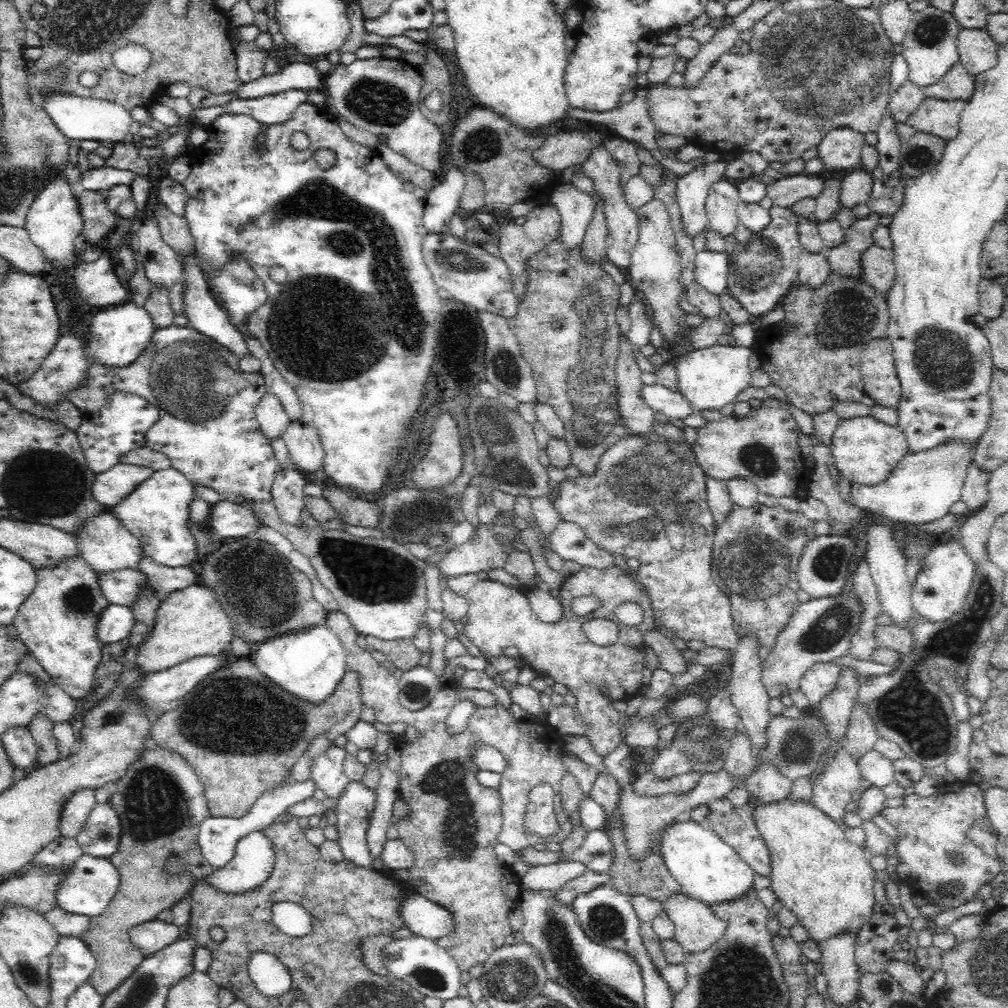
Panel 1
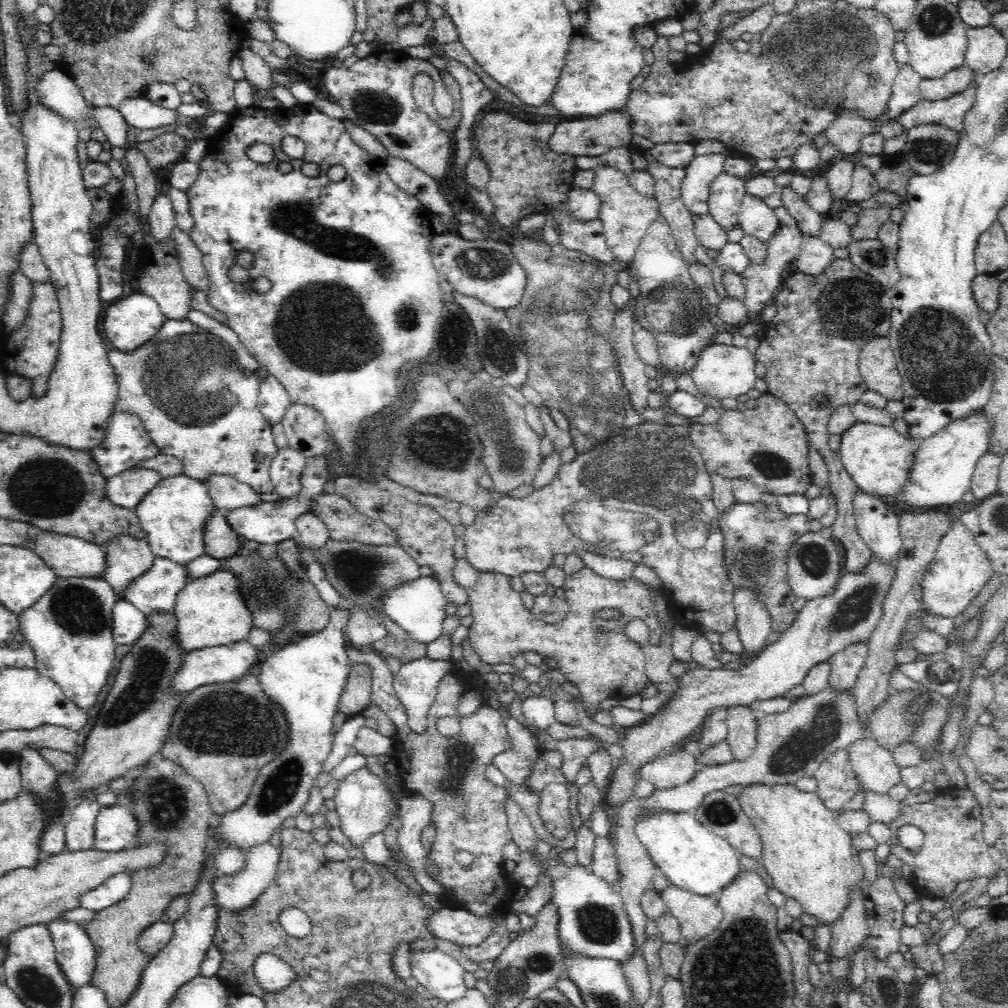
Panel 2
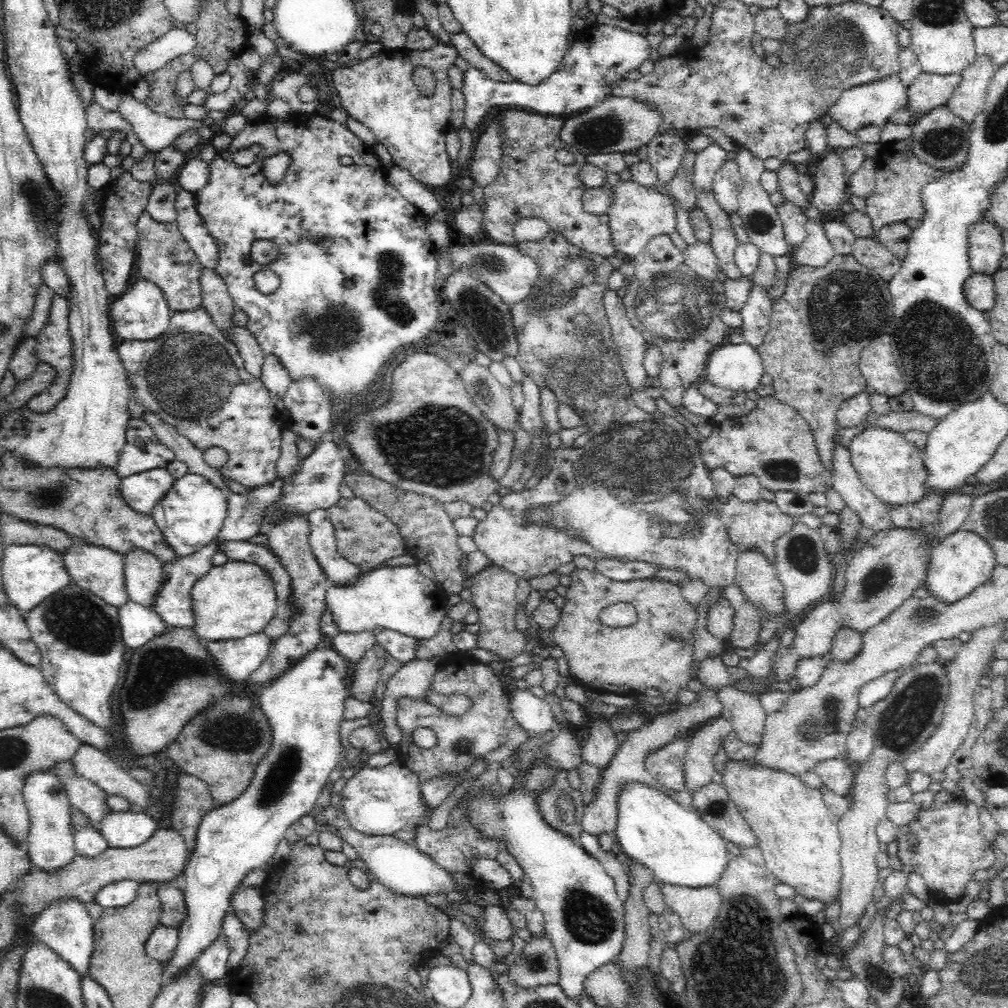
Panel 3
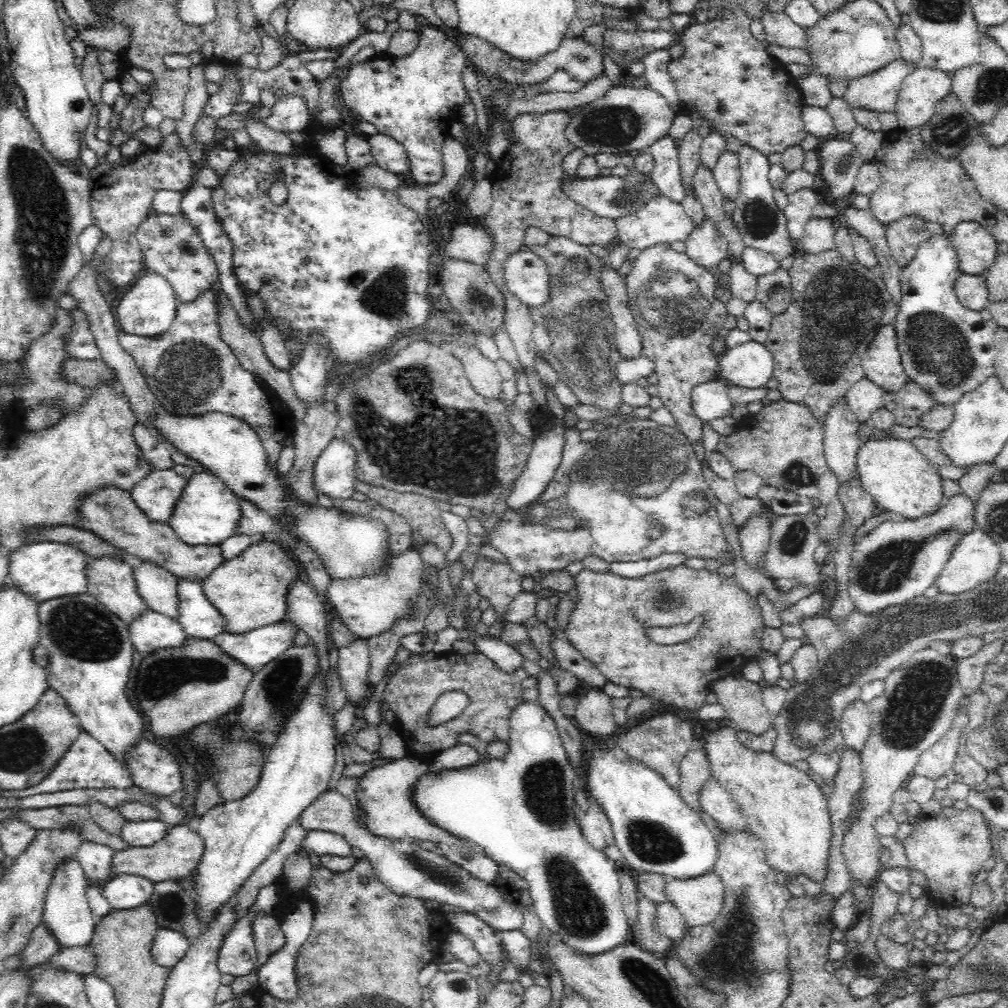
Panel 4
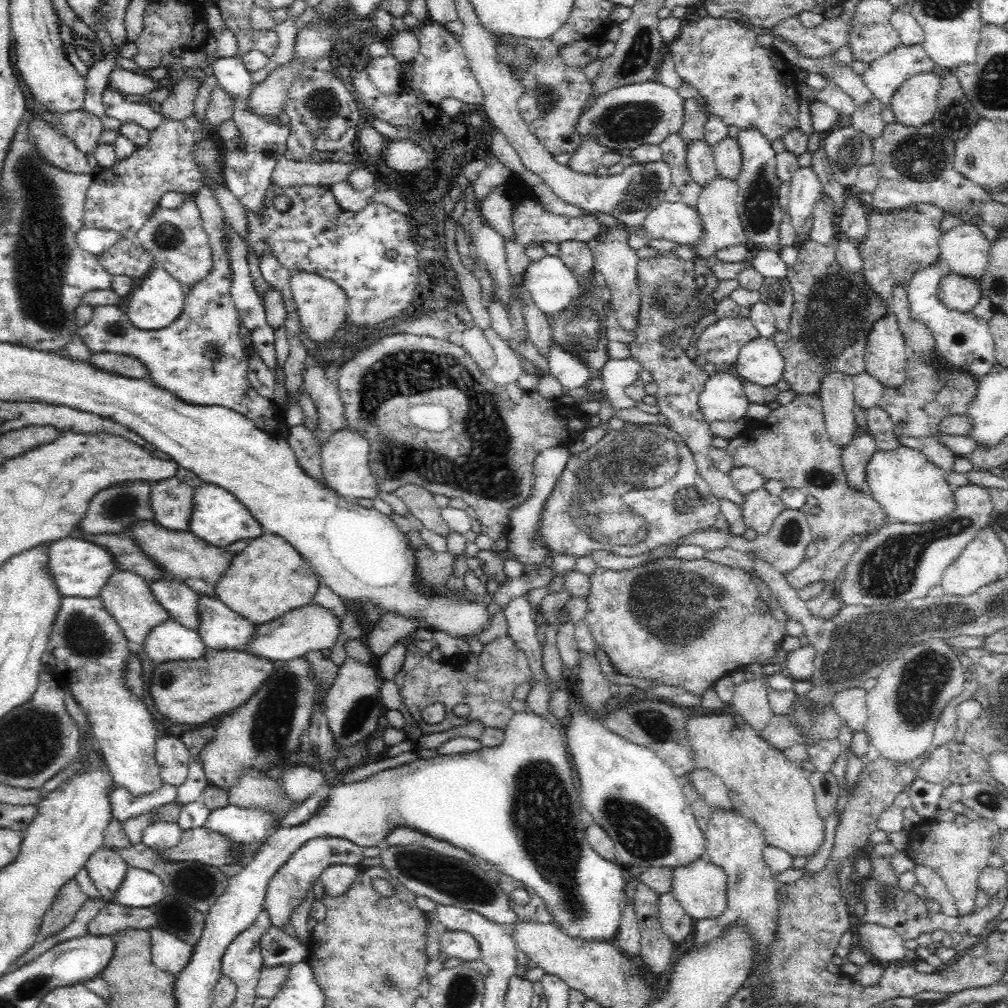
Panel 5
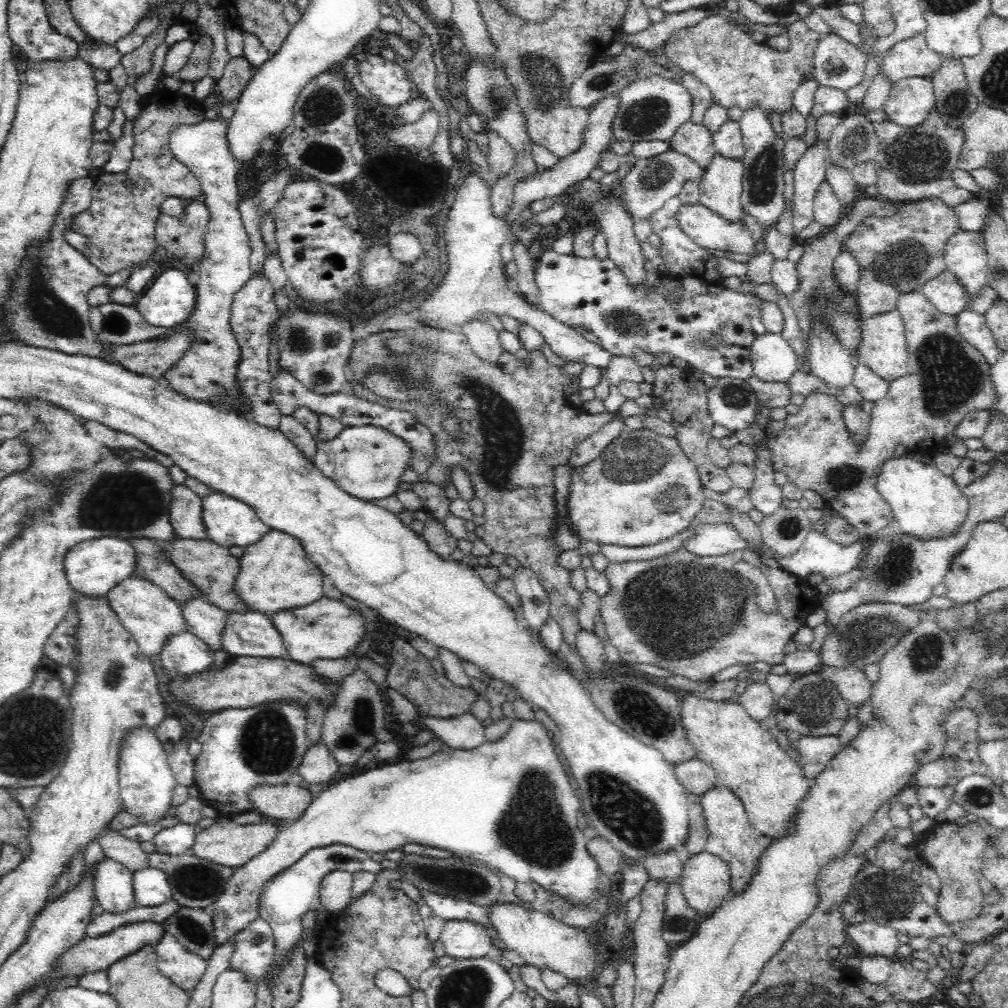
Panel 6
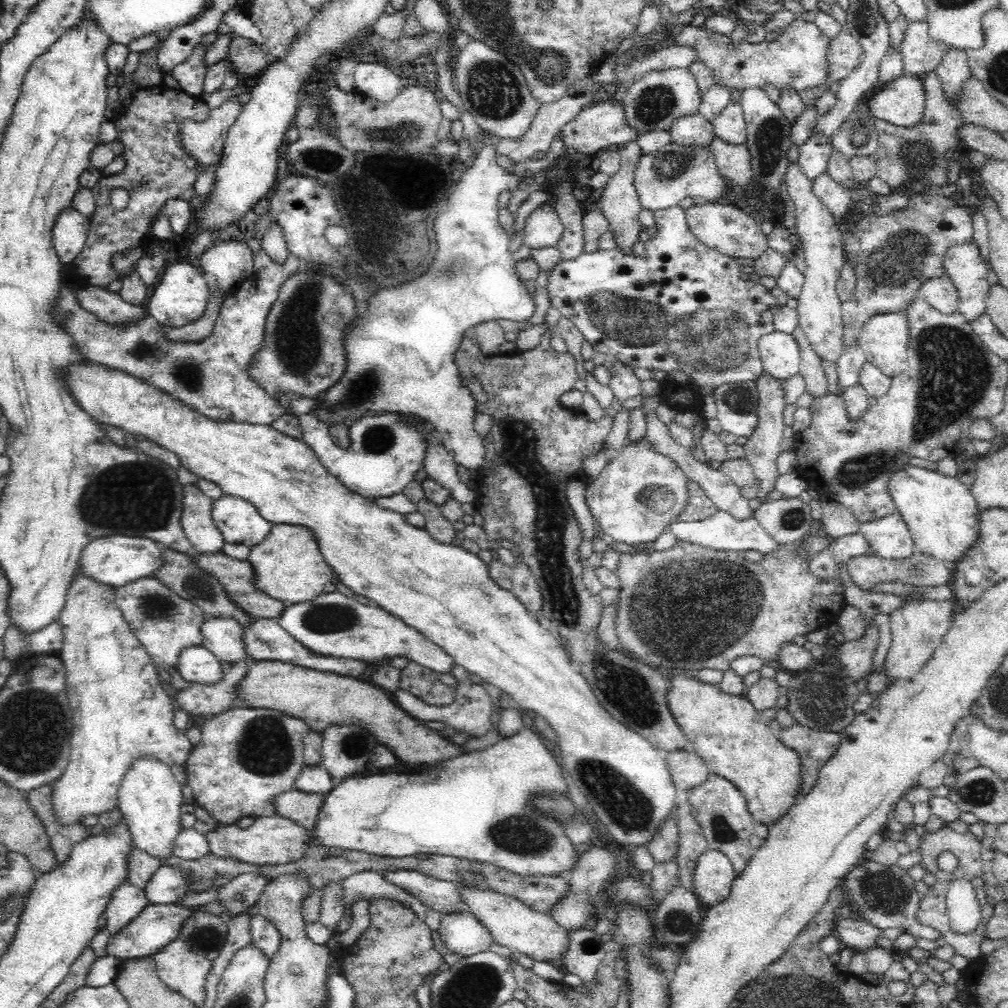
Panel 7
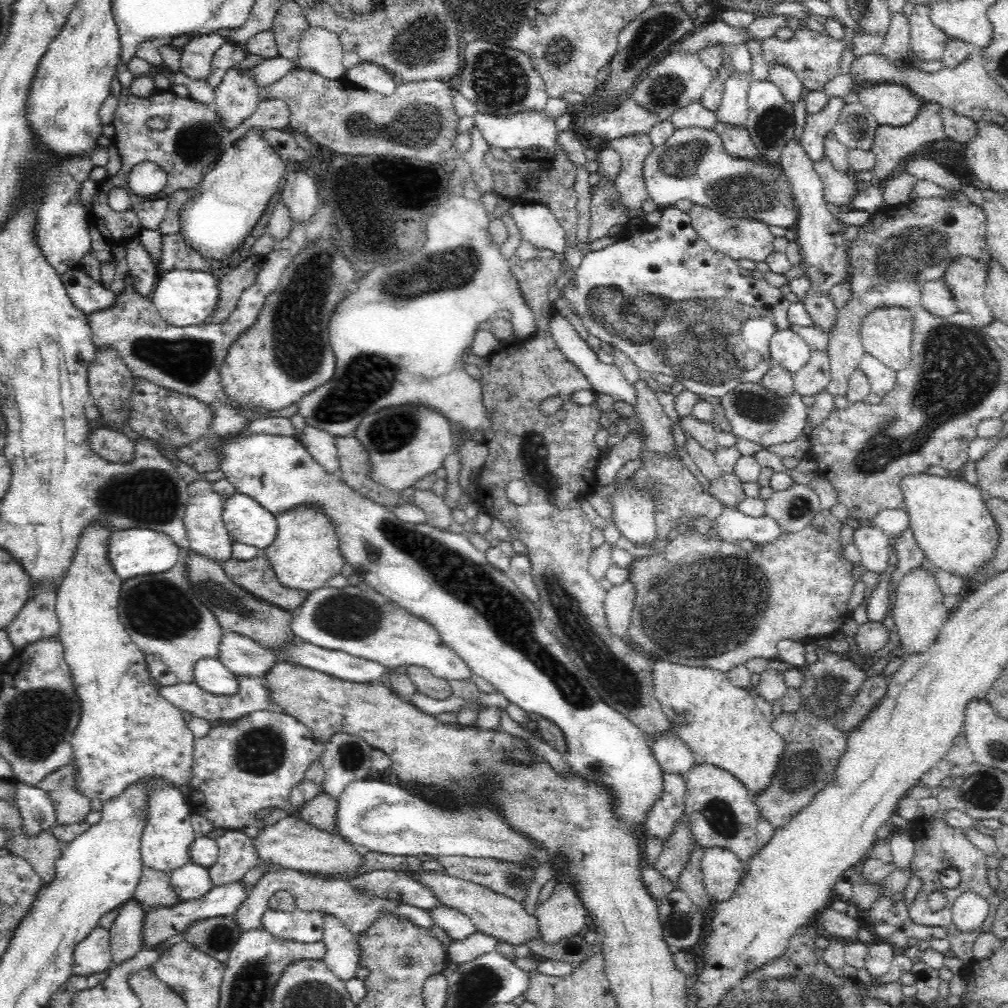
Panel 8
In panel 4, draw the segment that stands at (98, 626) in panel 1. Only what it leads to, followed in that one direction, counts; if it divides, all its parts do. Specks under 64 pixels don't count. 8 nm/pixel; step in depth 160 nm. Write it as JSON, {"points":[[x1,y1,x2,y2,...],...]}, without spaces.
{"points":[[151,608,127,624,129,639,133,648,142,655,152,651,180,646,188,636,176,619,154,612]]}

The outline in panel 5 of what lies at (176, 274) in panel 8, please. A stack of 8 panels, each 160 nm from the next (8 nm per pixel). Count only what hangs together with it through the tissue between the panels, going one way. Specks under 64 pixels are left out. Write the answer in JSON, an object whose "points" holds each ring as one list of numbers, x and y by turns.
{"points":[[154,265,140,282,140,286,130,294,125,313,131,325,140,330,160,330,160,328,166,328,173,320,176,320,177,316,180,316,185,296,186,291,183,286,162,267]]}

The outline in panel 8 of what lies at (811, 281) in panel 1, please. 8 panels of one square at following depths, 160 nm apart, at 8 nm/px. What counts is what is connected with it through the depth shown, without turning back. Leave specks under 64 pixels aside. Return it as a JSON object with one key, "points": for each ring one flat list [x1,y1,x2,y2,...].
{"points":[[825,156,813,167,814,172,822,181,825,200,836,208,846,206,846,204,851,205,852,200,858,193,854,175,838,172]]}

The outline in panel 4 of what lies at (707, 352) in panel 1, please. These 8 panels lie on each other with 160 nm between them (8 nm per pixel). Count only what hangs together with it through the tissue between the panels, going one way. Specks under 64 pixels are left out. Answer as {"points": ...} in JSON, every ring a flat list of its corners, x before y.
{"points":[[753,340,725,349,717,361,717,376,728,386,763,388,773,377,772,355]]}

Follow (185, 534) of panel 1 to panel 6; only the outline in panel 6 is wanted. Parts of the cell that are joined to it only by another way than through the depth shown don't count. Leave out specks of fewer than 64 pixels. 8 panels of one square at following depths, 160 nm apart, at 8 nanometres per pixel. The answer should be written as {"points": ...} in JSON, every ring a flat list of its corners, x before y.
{"points":[[212,491,202,499,202,524,206,531,206,537,219,546,229,548,230,546,246,547,255,544,266,534,268,528,257,514,245,502,236,497,225,495,221,492]]}

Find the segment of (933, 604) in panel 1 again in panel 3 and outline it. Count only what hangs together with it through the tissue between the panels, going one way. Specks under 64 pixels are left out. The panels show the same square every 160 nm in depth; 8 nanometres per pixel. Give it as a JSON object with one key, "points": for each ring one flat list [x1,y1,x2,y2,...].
{"points":[[960,528,949,534,947,538,929,554,925,570,924,587,928,592,944,604,954,604,968,596,975,588,985,585,994,572,997,564,992,548,984,538,974,531]]}

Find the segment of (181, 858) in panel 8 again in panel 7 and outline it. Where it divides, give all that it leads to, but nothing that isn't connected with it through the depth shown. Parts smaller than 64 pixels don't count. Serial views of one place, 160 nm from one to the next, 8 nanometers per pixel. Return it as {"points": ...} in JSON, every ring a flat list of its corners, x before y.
{"points":[[142,756,129,764,119,786,117,808,123,814,134,844,160,860,171,856,171,842,183,828,180,823,181,785,164,761]]}

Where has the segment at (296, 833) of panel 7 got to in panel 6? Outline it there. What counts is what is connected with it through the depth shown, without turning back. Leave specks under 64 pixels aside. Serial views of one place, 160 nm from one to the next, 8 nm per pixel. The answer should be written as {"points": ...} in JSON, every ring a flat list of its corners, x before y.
{"points":[[264,815,262,824,240,825,229,819,220,820,220,822,216,822,208,828,196,828,195,841,189,848,189,854,235,870,240,865,248,862,253,856,262,852,268,846,268,843,272,842,280,827,274,826,269,820,270,817]]}

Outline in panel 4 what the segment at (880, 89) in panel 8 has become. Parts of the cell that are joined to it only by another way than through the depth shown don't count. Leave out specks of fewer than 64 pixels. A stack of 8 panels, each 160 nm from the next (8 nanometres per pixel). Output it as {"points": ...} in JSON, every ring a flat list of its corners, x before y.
{"points":[[923,66,914,70,903,80,894,110,900,128,923,127,940,100,950,94,951,86,951,74]]}

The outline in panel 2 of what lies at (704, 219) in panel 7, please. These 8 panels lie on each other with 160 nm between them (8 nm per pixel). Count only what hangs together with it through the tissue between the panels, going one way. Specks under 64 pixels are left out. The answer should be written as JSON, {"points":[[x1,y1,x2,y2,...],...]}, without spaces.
{"points":[[601,162,596,166,590,166,593,172,593,183,591,189,601,200,599,220,604,229,605,241,614,258,624,266,632,262,637,246,644,238,652,220,658,216,655,198,640,196,629,183,629,175,621,170,612,168]]}

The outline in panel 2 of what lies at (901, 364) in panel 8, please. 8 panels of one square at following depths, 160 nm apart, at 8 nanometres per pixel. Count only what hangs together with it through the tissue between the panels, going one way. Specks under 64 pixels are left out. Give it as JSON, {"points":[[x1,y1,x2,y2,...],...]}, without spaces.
{"points":[[889,338,869,340,859,354,859,371,869,388,886,401,902,401,903,384]]}

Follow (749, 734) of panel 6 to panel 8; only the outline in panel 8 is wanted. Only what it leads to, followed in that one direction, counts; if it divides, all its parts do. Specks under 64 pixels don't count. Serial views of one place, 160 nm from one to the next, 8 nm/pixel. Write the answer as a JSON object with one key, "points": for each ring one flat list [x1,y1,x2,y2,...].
{"points":[[666,660,652,661,652,664,654,694,661,704,662,712,672,723,676,736,687,744,698,764,716,766,735,776,755,803,755,799,774,782,772,778,776,776,784,754,784,739,771,727,771,720,754,704,752,690,732,685,726,673,712,668,686,667]]}

